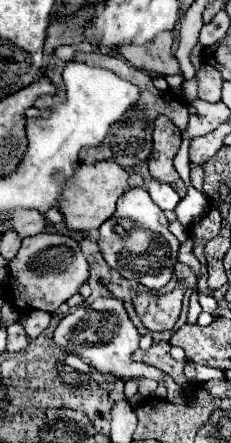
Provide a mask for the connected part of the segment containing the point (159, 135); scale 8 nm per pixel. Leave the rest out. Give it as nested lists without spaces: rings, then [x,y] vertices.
[[[159,116],[155,120],[153,130],[153,156],[149,156],[149,172],[153,178],[171,184],[173,190],[181,198],[185,198],[187,188],[173,168],[173,158],[179,150],[179,144],[181,144],[181,130],[167,116]]]

